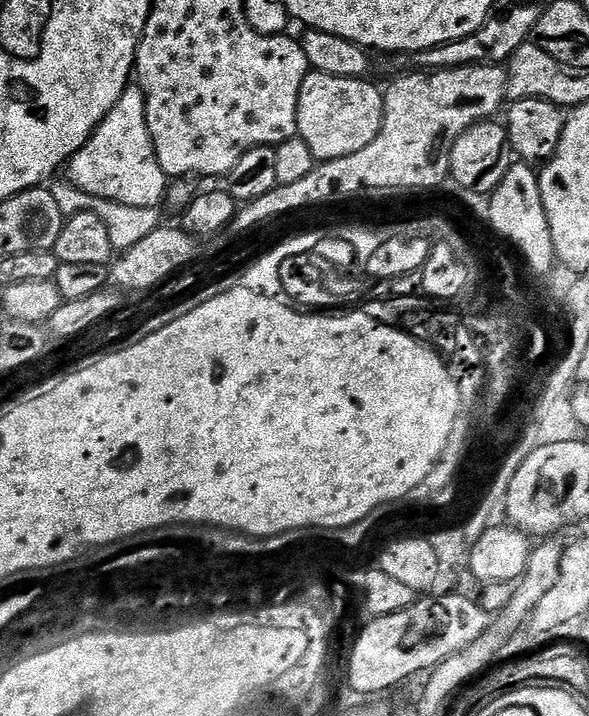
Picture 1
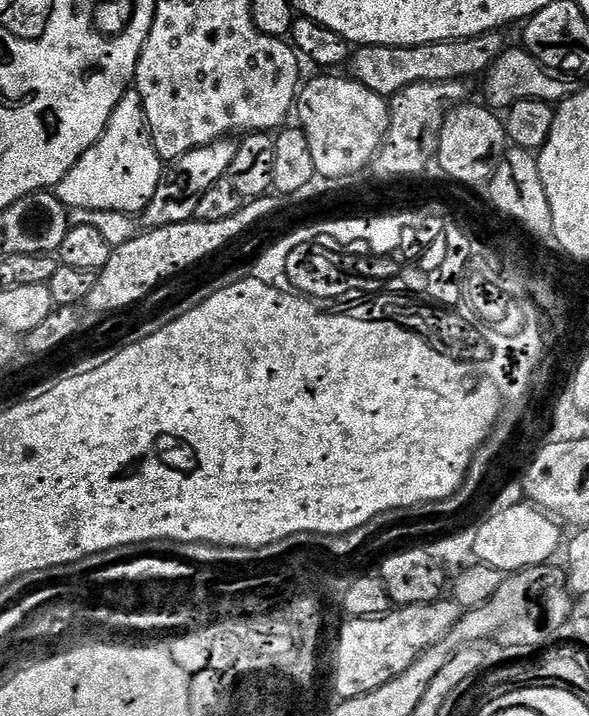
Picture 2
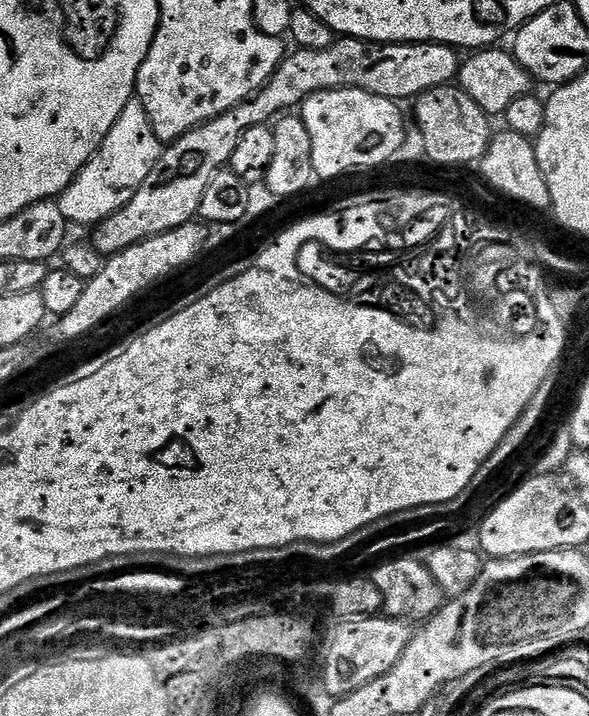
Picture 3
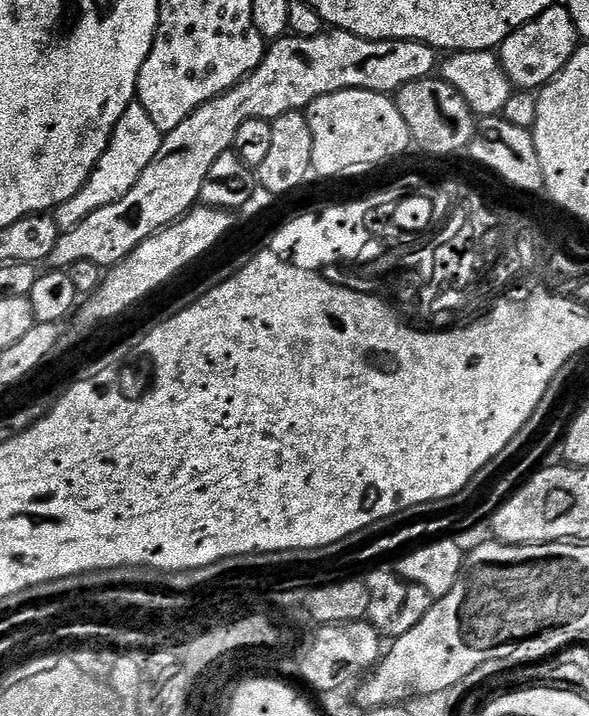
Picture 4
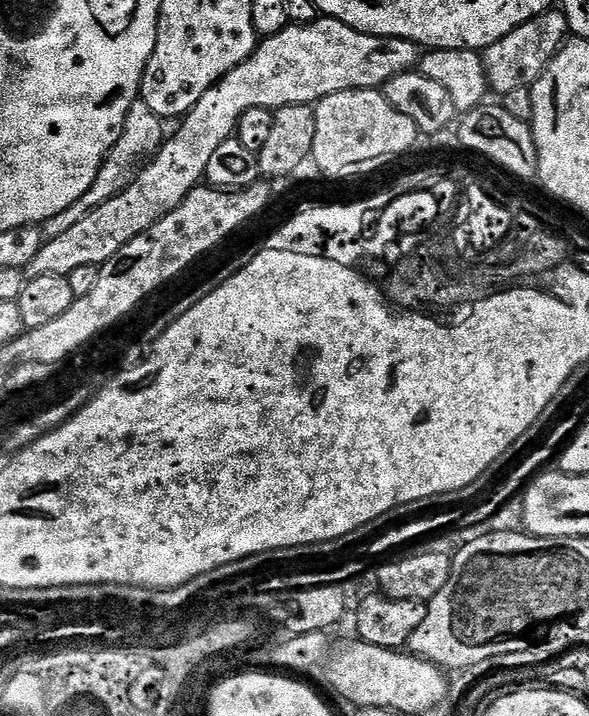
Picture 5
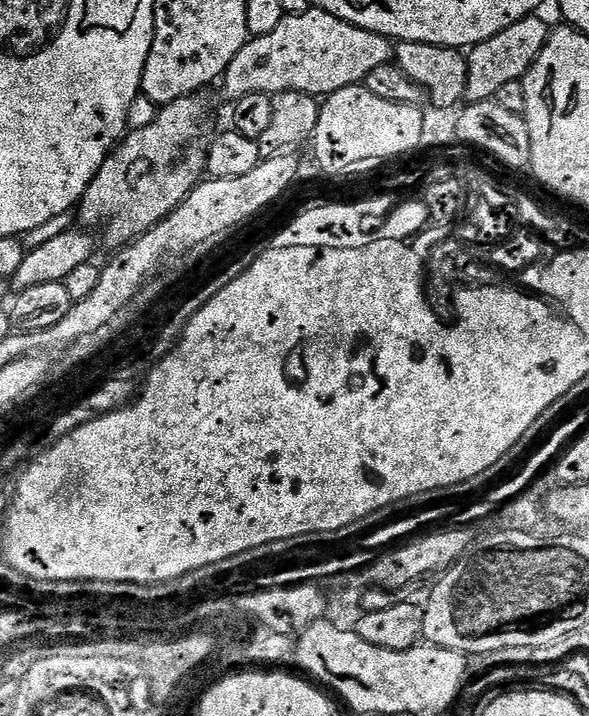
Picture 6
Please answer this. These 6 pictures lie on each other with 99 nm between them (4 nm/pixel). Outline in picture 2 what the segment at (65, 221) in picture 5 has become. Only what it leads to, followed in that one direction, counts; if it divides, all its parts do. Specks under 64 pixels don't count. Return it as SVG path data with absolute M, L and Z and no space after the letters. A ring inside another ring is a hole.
M130 90L122 102L114 106L114 114L110 114L110 122L102 138L98 138L98 142L94 142L78 162L74 162L70 174L56 184L54 191L65 208L71 210L68 213L69 225L99 230L102 238L116 249L136 237L138 224L136 227L128 216L135 212L136 215L143 213L144 207L154 198L154 190L158 190L165 171L165 161L160 159L158 150L154 150L154 142L148 132L142 98Z

